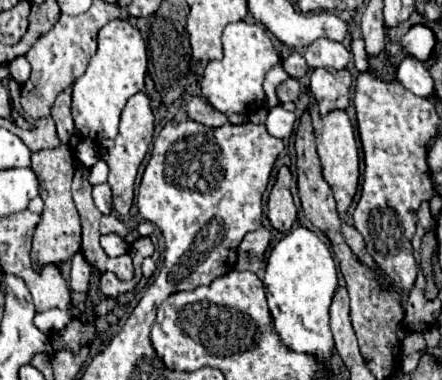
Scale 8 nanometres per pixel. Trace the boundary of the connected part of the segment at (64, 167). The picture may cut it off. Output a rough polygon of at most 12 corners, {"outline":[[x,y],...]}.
{"outline":[[79,138],[31,156],[45,202],[31,260],[41,270],[81,250],[71,198]]}

